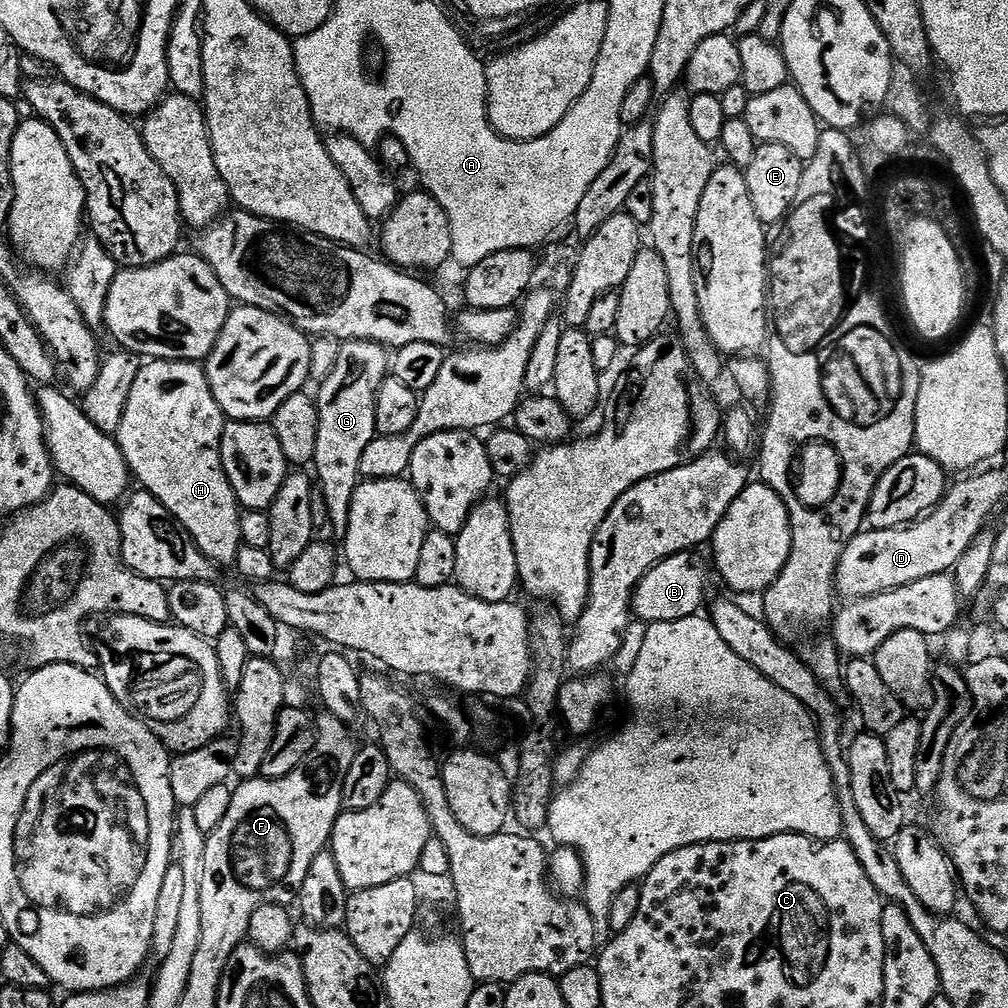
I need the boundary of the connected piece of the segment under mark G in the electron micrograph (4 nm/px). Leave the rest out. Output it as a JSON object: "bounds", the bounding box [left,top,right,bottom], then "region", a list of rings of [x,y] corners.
{"bounds":[314,340,390,538],"region":[[[349,340],[341,343],[338,362],[328,377],[319,381],[320,393],[315,393],[318,410],[318,446],[314,461],[314,480],[326,500],[329,515],[327,527],[336,538],[348,532],[350,506],[354,490],[361,483],[360,463],[366,446],[378,436],[376,431],[376,399],[382,382],[390,375],[390,352],[383,344],[369,340]]]}

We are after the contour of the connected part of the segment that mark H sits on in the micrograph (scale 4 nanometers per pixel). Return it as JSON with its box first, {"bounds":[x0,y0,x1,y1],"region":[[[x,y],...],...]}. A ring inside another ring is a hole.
{"bounds":[114,359,242,566],"region":[[[149,359],[141,367],[138,378],[130,390],[122,426],[114,433],[122,454],[128,463],[129,473],[141,489],[152,495],[184,529],[189,540],[198,546],[206,559],[217,566],[235,565],[236,555],[242,546],[240,538],[241,505],[226,478],[220,457],[222,430],[226,423],[224,412],[218,406],[208,385],[207,371],[191,360]]]}

